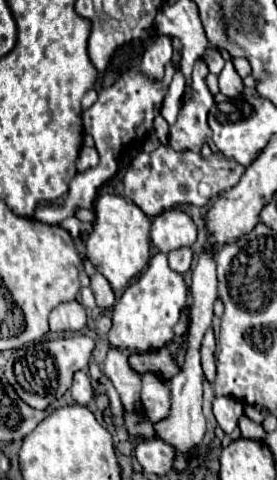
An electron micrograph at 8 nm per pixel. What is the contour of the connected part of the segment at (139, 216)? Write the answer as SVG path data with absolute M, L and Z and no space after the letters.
M102 194L94 204L94 230L86 240L86 256L106 276L114 290L122 290L138 276L150 260L150 218L128 198Z

